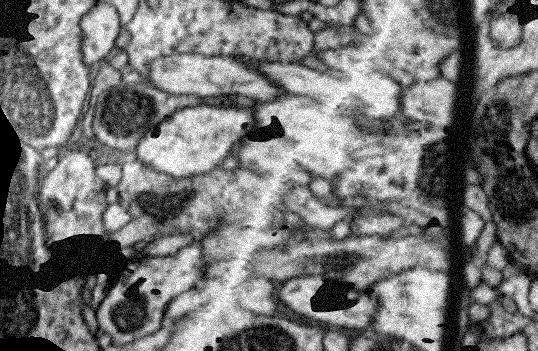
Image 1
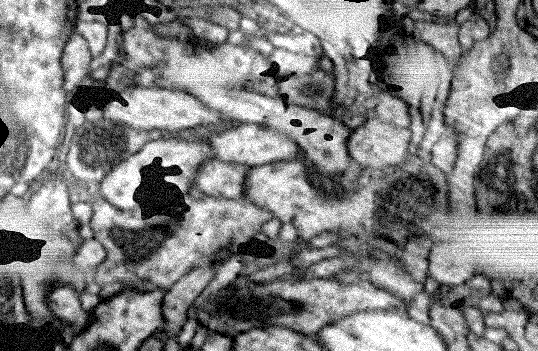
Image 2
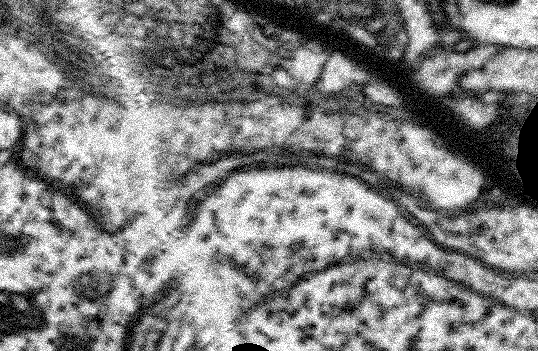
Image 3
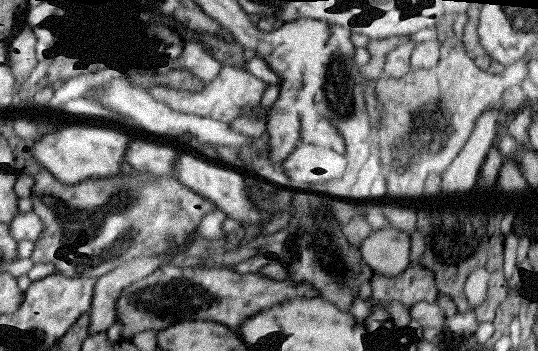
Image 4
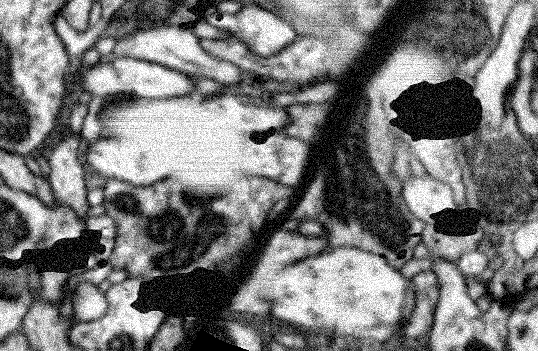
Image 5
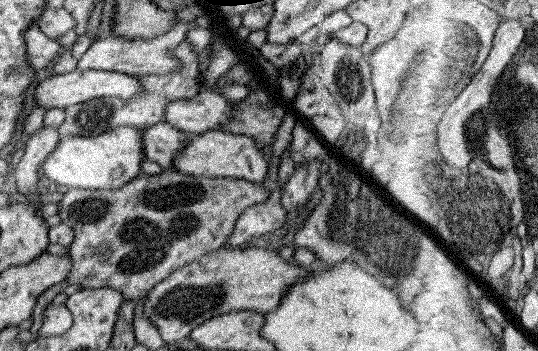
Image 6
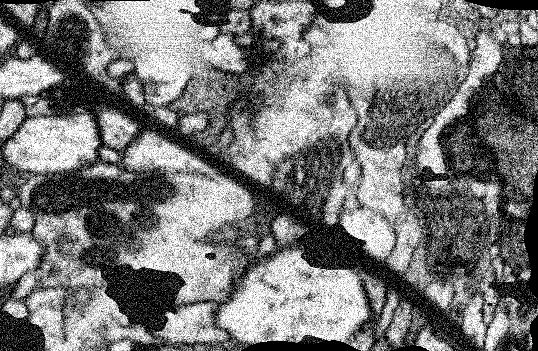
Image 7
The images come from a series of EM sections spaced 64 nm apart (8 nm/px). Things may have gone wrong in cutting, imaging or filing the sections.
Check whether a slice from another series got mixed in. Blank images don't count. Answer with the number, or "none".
3

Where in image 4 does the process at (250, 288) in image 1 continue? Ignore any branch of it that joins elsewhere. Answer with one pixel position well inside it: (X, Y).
(146, 342)

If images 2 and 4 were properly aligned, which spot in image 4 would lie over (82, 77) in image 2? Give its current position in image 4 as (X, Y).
(27, 87)

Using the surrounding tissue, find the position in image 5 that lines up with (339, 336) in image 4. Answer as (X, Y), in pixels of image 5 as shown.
(387, 287)

